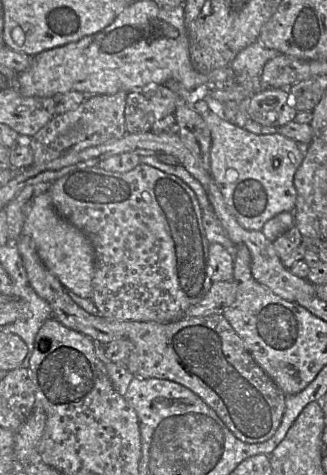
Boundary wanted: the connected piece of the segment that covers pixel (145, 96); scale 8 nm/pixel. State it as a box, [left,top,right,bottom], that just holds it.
[124,85,181,133]

